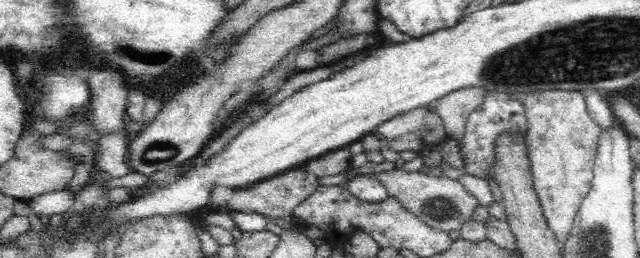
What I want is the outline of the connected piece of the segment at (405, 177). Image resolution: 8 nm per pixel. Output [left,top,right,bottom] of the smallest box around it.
[375,169,480,233]

